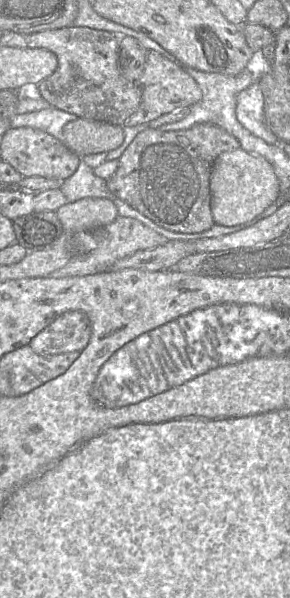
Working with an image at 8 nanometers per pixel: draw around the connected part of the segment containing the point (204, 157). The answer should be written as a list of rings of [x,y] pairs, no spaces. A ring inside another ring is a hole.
[[[196,124],[190,128],[179,130],[179,131],[162,131],[158,128],[156,129],[146,129],[140,132],[130,143],[130,145],[126,148],[124,153],[119,159],[119,167],[114,175],[107,180],[109,190],[118,198],[122,199],[126,203],[128,203],[133,208],[137,209],[144,216],[151,219],[153,222],[158,224],[159,226],[179,233],[200,233],[210,229],[216,222],[213,218],[211,211],[211,174],[213,164],[216,158],[223,152],[232,151],[240,148],[240,143],[236,137],[228,133],[225,129],[214,125],[214,124]]]

